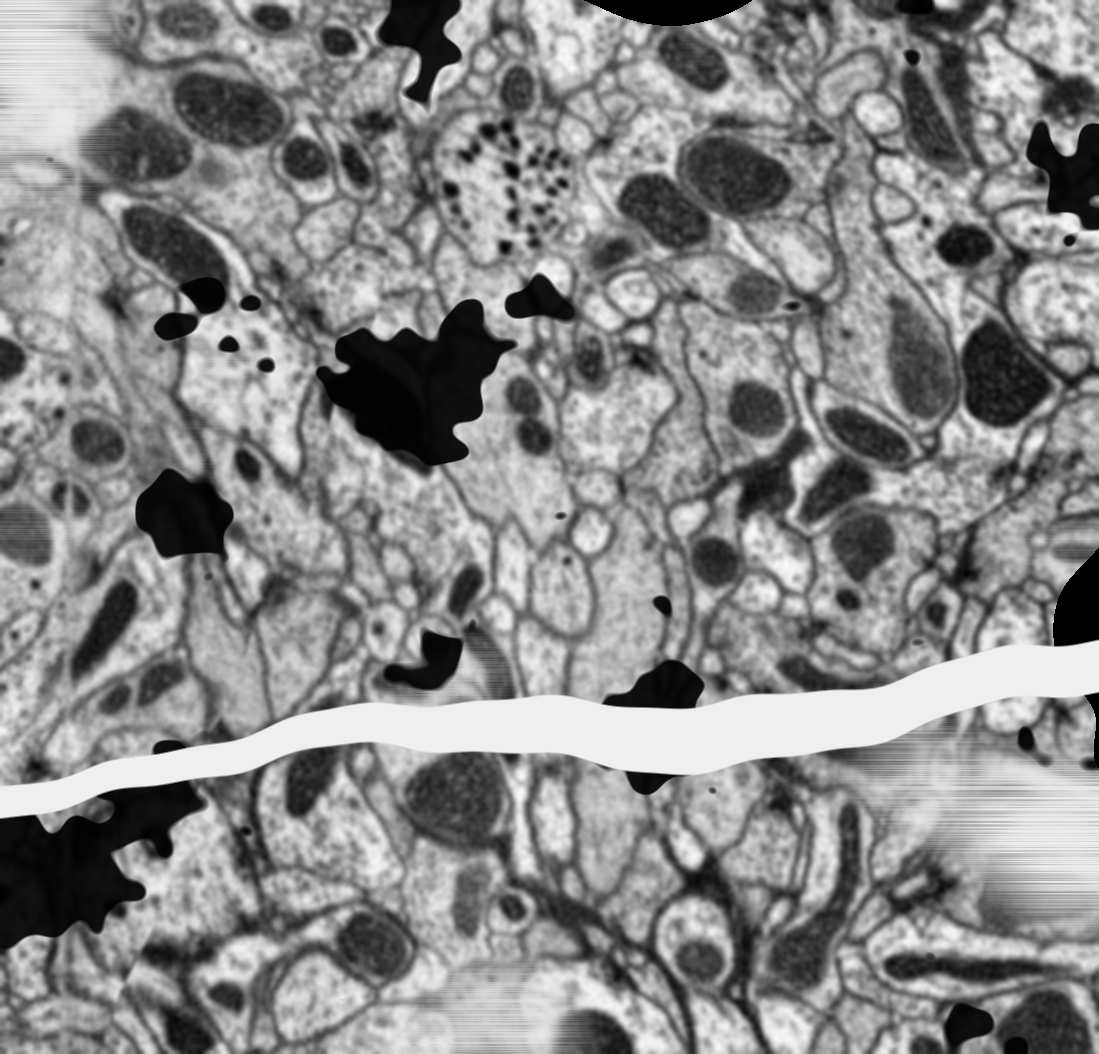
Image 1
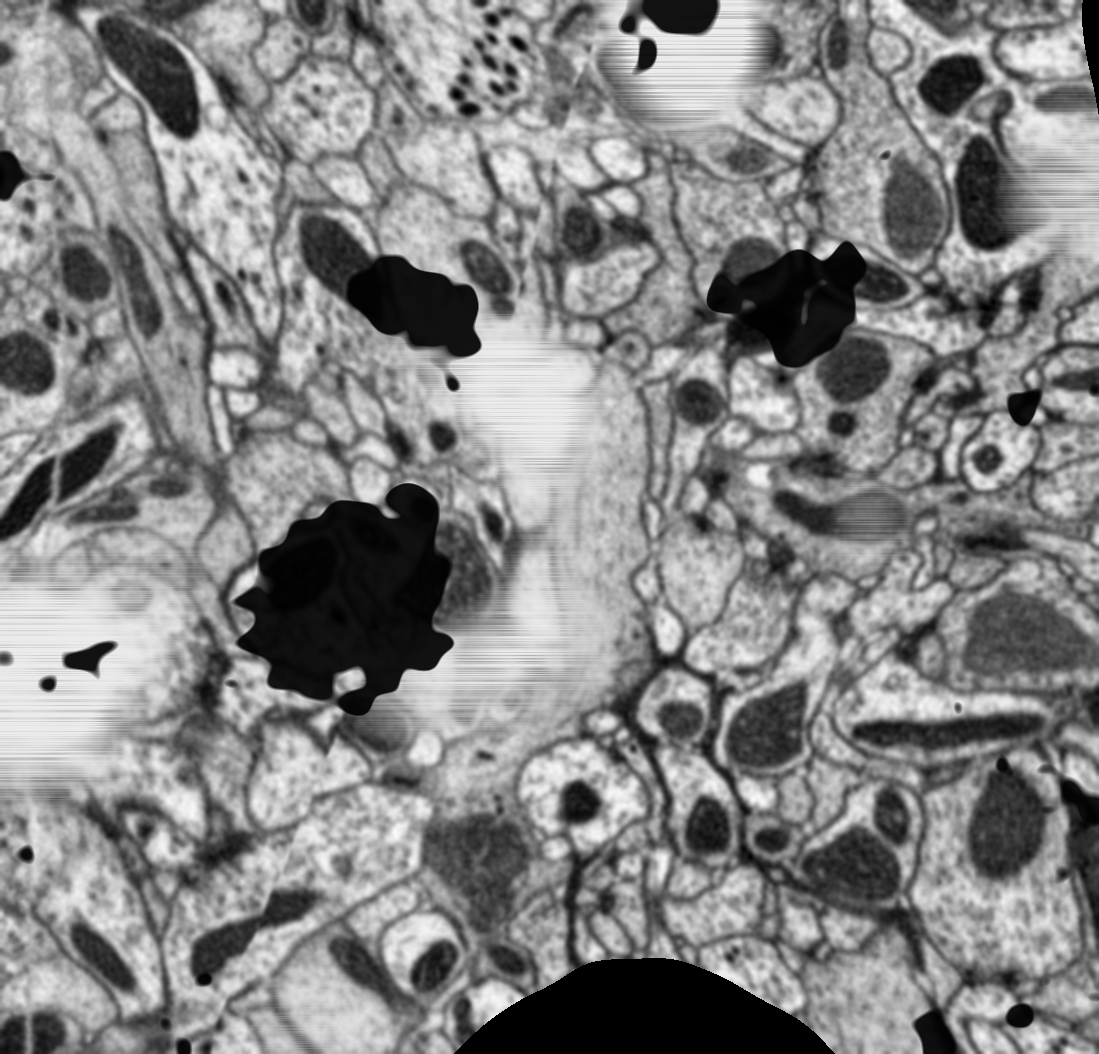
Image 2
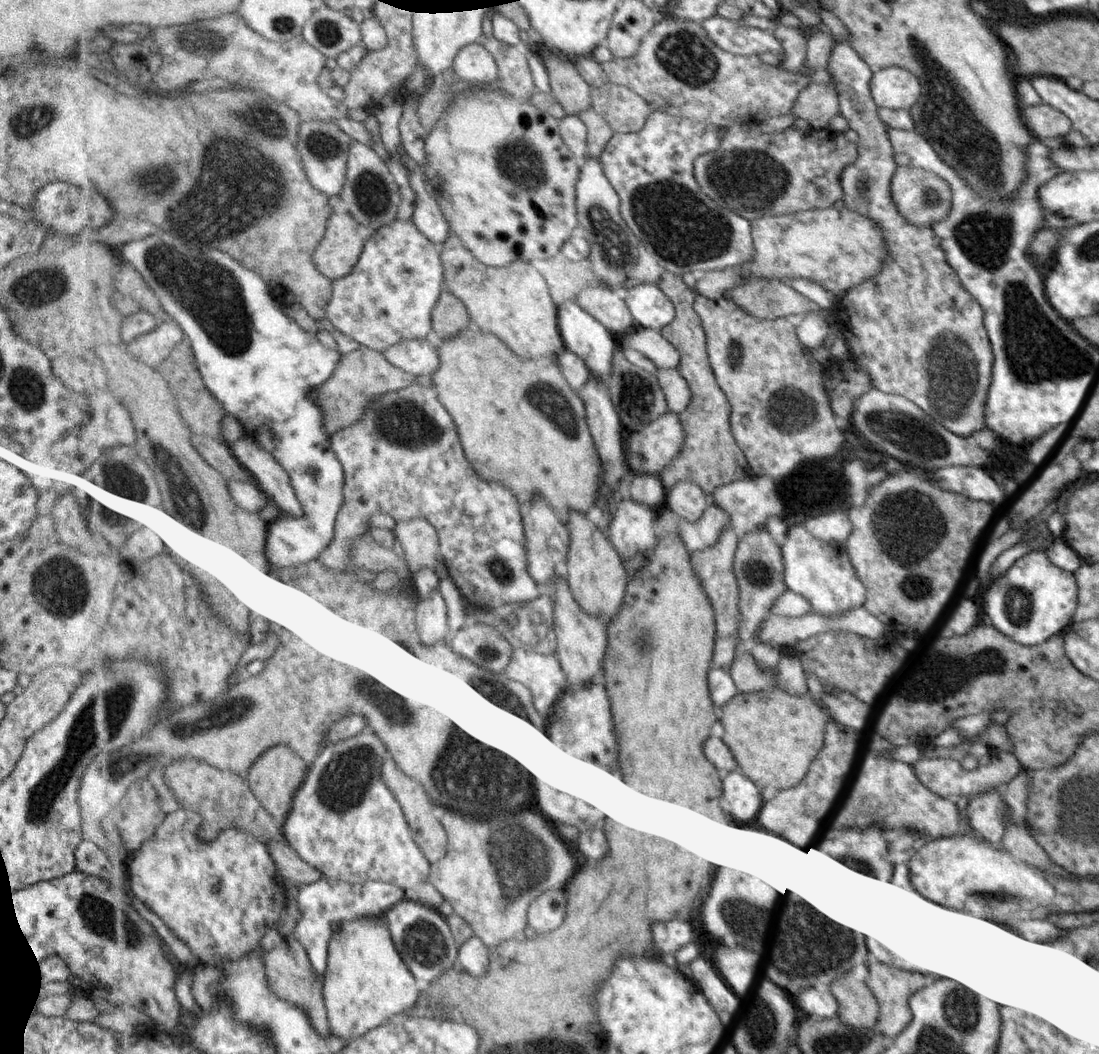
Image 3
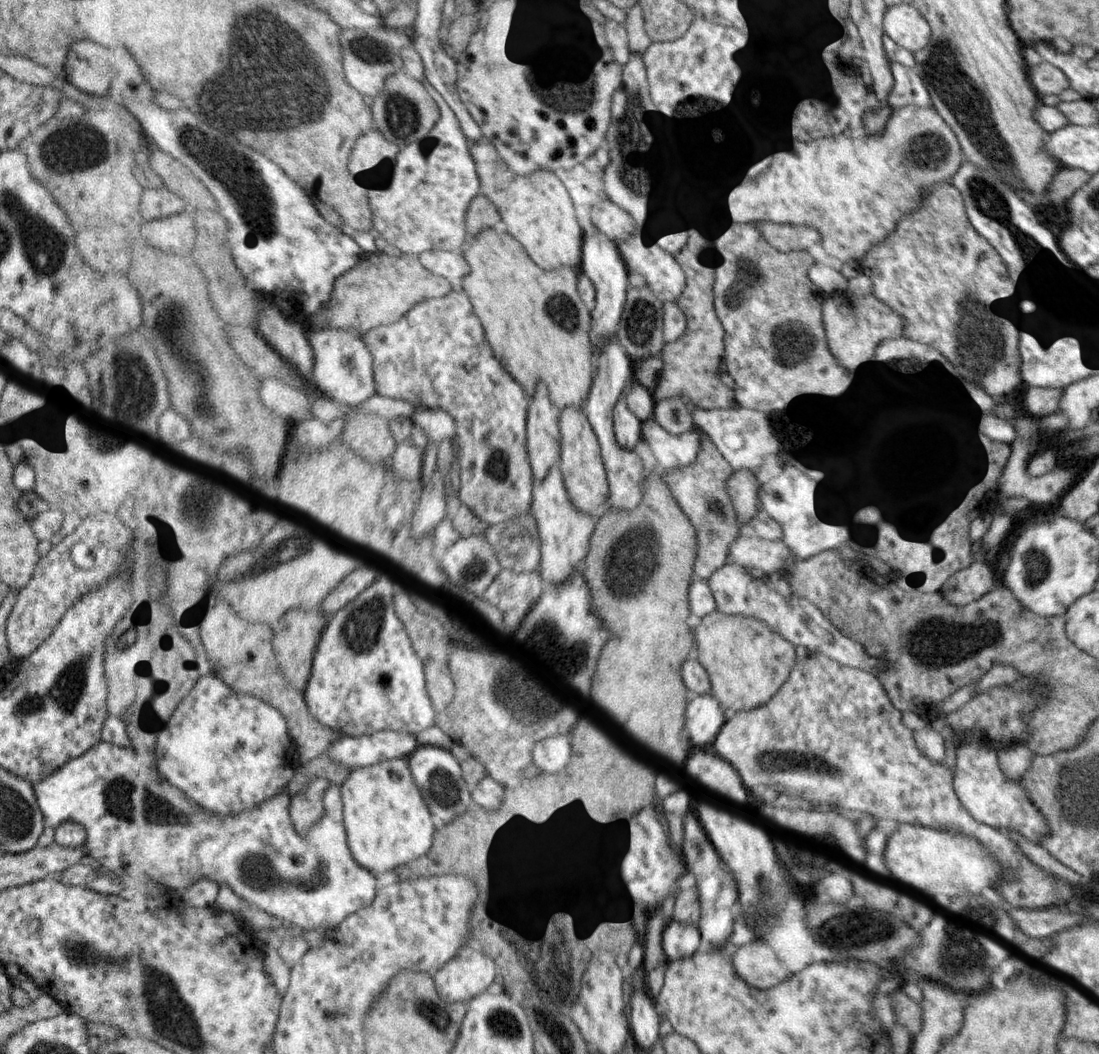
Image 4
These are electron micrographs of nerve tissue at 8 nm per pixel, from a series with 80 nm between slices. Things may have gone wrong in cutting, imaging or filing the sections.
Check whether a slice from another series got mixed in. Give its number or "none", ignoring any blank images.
none

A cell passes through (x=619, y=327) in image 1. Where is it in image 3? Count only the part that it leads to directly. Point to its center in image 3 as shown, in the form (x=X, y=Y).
(x=609, y=307)

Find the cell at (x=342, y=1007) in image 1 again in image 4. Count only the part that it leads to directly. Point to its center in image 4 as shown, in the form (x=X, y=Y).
(x=389, y=823)

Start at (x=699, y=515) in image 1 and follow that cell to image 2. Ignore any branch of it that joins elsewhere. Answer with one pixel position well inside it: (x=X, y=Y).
(x=664, y=358)

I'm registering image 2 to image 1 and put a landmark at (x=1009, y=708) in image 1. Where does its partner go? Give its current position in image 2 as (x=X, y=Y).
(x=992, y=472)

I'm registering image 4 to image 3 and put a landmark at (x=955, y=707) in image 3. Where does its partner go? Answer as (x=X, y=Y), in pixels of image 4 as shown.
(x=955, y=678)

